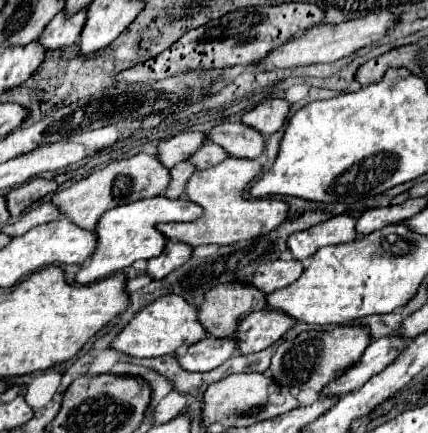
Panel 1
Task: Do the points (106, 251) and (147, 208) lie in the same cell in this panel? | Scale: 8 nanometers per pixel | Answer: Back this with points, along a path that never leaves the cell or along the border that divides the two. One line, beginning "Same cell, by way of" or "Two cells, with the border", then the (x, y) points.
Same cell, by way of (125, 237), (125, 226)

